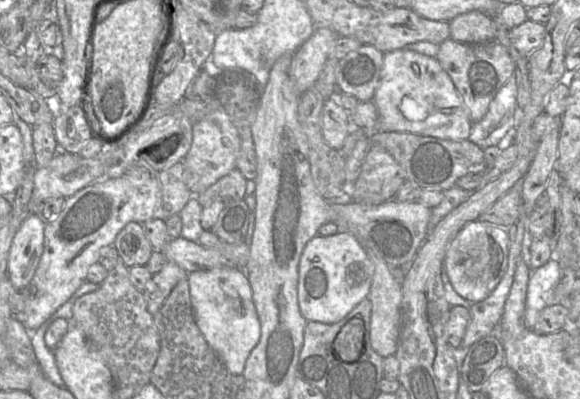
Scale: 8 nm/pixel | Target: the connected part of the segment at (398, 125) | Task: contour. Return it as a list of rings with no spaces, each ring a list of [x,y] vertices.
[[[406,48],[384,53],[381,78],[373,102],[378,110],[377,131],[407,132],[454,141],[469,138],[472,122],[468,110],[450,76],[442,68],[436,57],[426,56]]]

